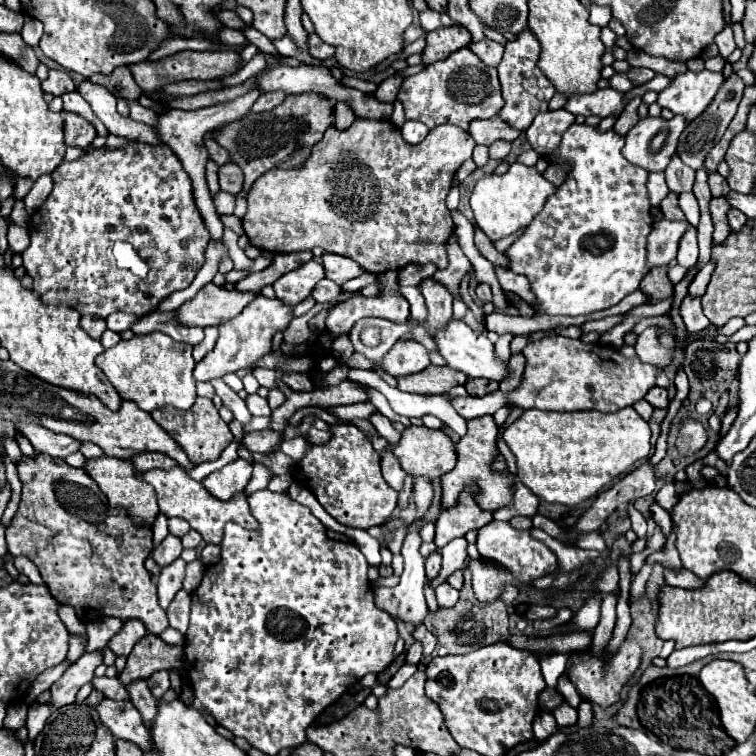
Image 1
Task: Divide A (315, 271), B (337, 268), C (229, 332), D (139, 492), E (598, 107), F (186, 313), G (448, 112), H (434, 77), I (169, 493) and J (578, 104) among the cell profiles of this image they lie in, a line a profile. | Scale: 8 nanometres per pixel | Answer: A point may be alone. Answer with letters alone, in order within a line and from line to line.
A
B
C
D
E J
F
G H
I

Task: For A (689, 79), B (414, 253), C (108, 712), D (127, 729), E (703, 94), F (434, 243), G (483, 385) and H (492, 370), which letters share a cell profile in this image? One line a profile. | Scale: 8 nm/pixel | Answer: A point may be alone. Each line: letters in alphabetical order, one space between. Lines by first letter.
A E
B F
C D
G
H

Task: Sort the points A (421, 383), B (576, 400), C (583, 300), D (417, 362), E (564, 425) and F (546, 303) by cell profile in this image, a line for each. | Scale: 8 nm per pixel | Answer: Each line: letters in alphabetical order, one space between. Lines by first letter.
A
B
C F
D
E

